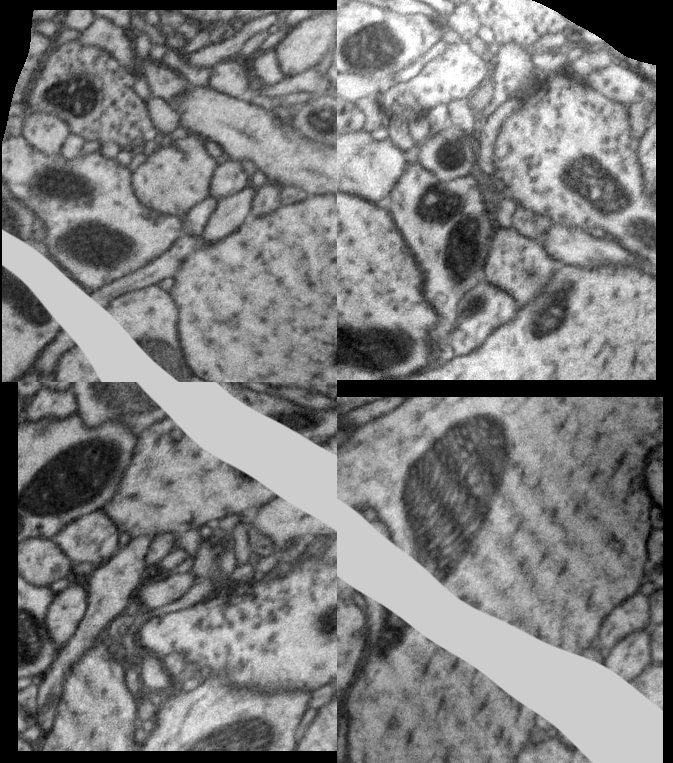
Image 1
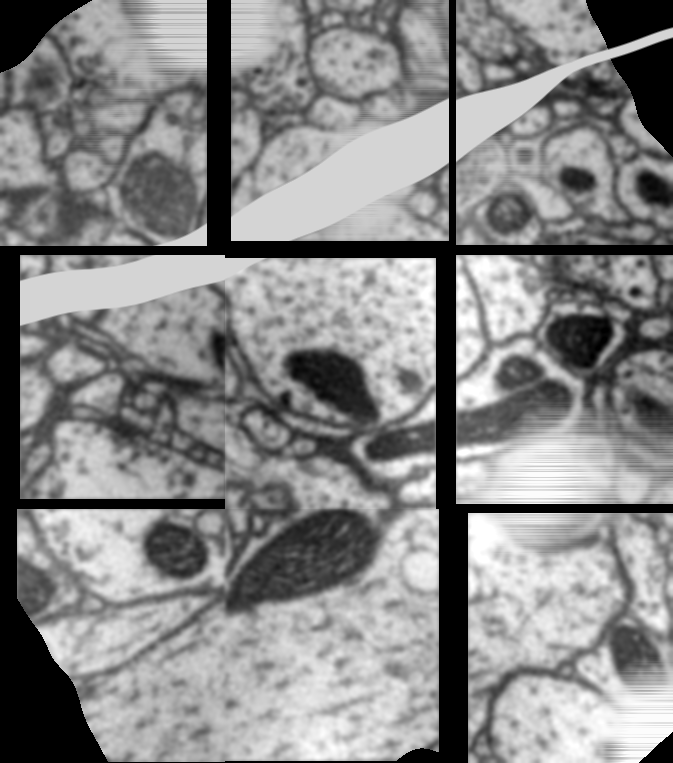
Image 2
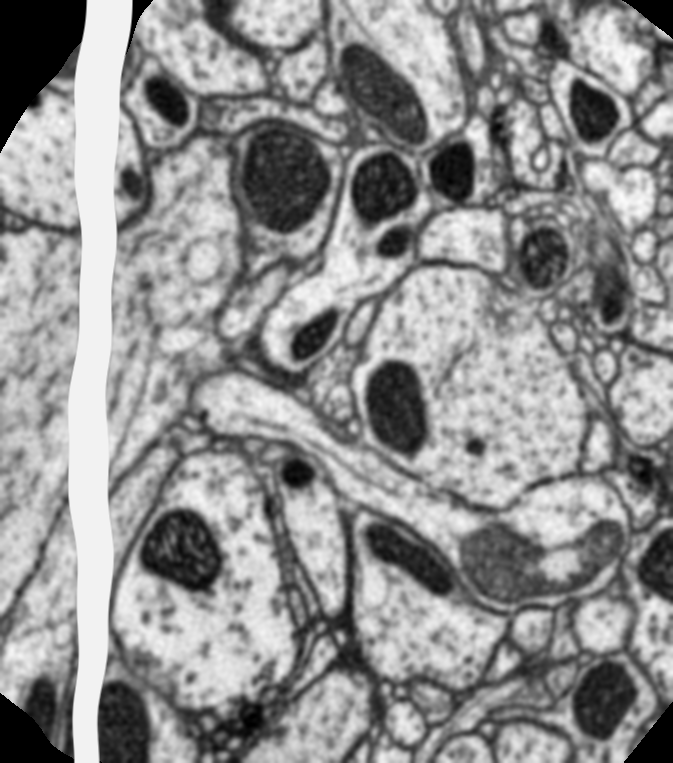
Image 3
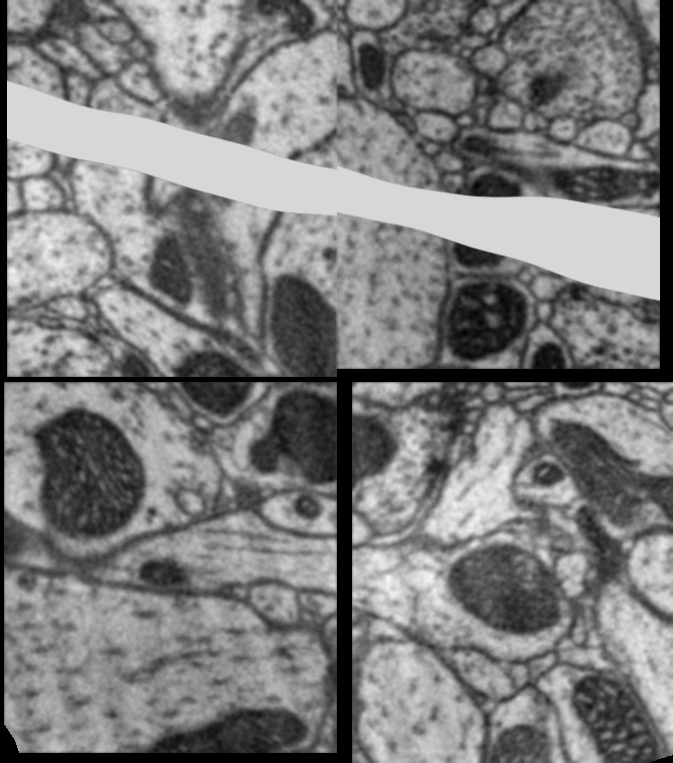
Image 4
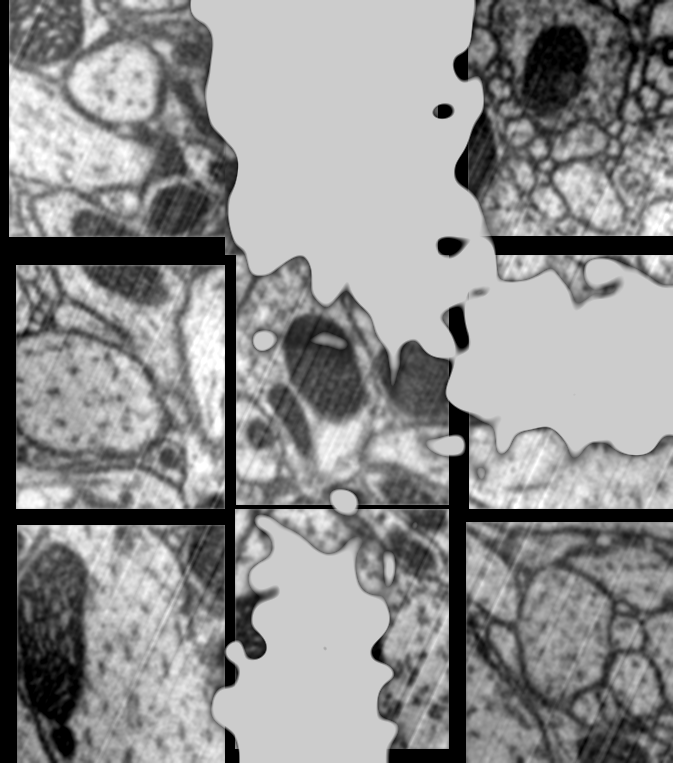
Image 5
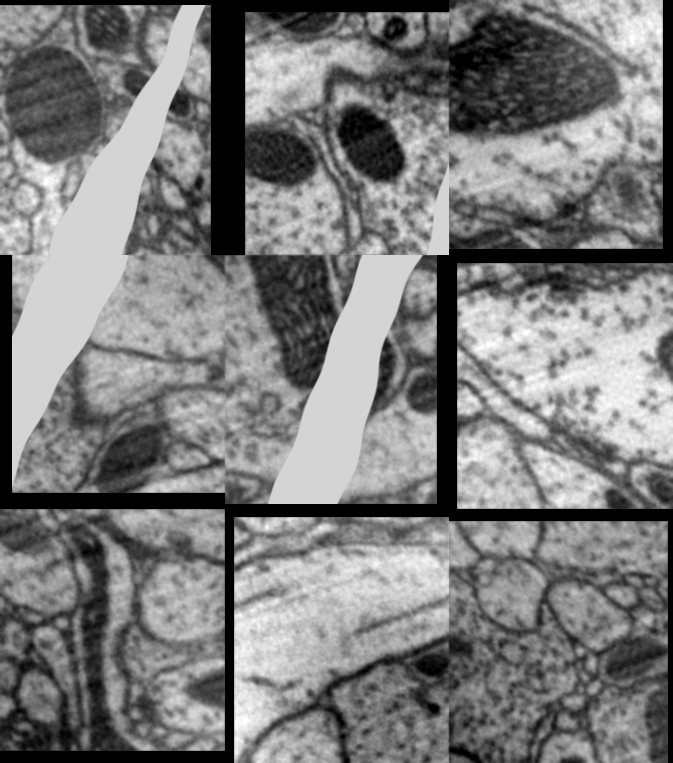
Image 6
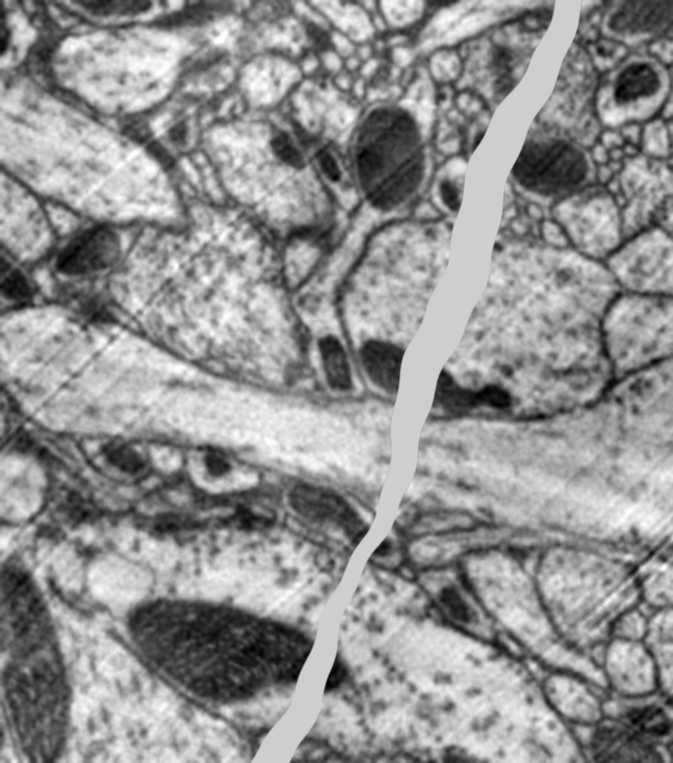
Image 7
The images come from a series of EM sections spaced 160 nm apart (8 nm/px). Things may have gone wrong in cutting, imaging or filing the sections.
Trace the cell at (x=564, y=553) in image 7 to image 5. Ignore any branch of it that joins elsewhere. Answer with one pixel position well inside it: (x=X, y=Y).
(x=563, y=630)

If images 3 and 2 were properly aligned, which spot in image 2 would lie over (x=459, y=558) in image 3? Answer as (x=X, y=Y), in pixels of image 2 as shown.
(x=151, y=224)

